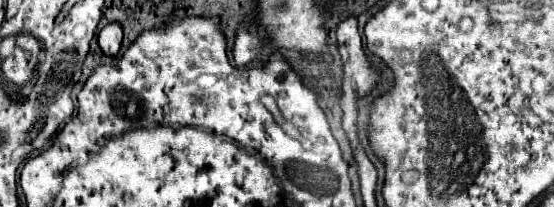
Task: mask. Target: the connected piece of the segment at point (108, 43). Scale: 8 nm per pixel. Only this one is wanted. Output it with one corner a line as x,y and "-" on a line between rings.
116,22
104,26
98,34
98,42
100,42
100,48
106,56
116,58
120,52
120,44
122,44
122,26

